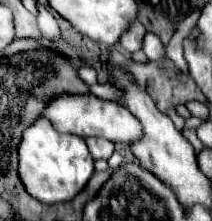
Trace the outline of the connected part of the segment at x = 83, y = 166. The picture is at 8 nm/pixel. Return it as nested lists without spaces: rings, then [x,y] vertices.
[[[47,117],[37,119],[33,127],[25,129],[19,149],[19,175],[29,195],[43,203],[61,203],[73,199],[93,175],[93,157],[79,135],[59,133]]]

